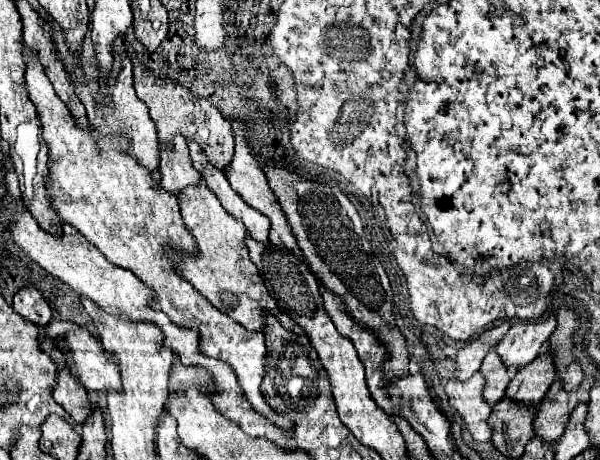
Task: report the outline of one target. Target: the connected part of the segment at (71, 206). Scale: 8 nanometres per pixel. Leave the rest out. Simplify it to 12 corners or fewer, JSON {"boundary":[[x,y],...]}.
{"boundary":[[35,55],[25,83],[59,217],[201,333],[253,409],[263,333],[173,271],[197,251],[177,197],[153,189],[127,135],[77,129]]}

